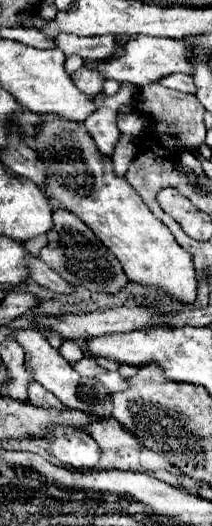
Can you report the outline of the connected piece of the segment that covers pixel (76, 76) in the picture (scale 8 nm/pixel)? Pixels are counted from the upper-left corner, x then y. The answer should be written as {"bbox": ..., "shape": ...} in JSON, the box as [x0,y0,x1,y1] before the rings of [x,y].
{"bbox":[70,66,104,96],"shape":[[[82,66],[80,70],[76,70],[70,78],[76,84],[76,88],[80,88],[80,92],[84,92],[88,96],[94,96],[94,94],[102,92],[104,78],[96,70],[90,70],[88,66]]]}

